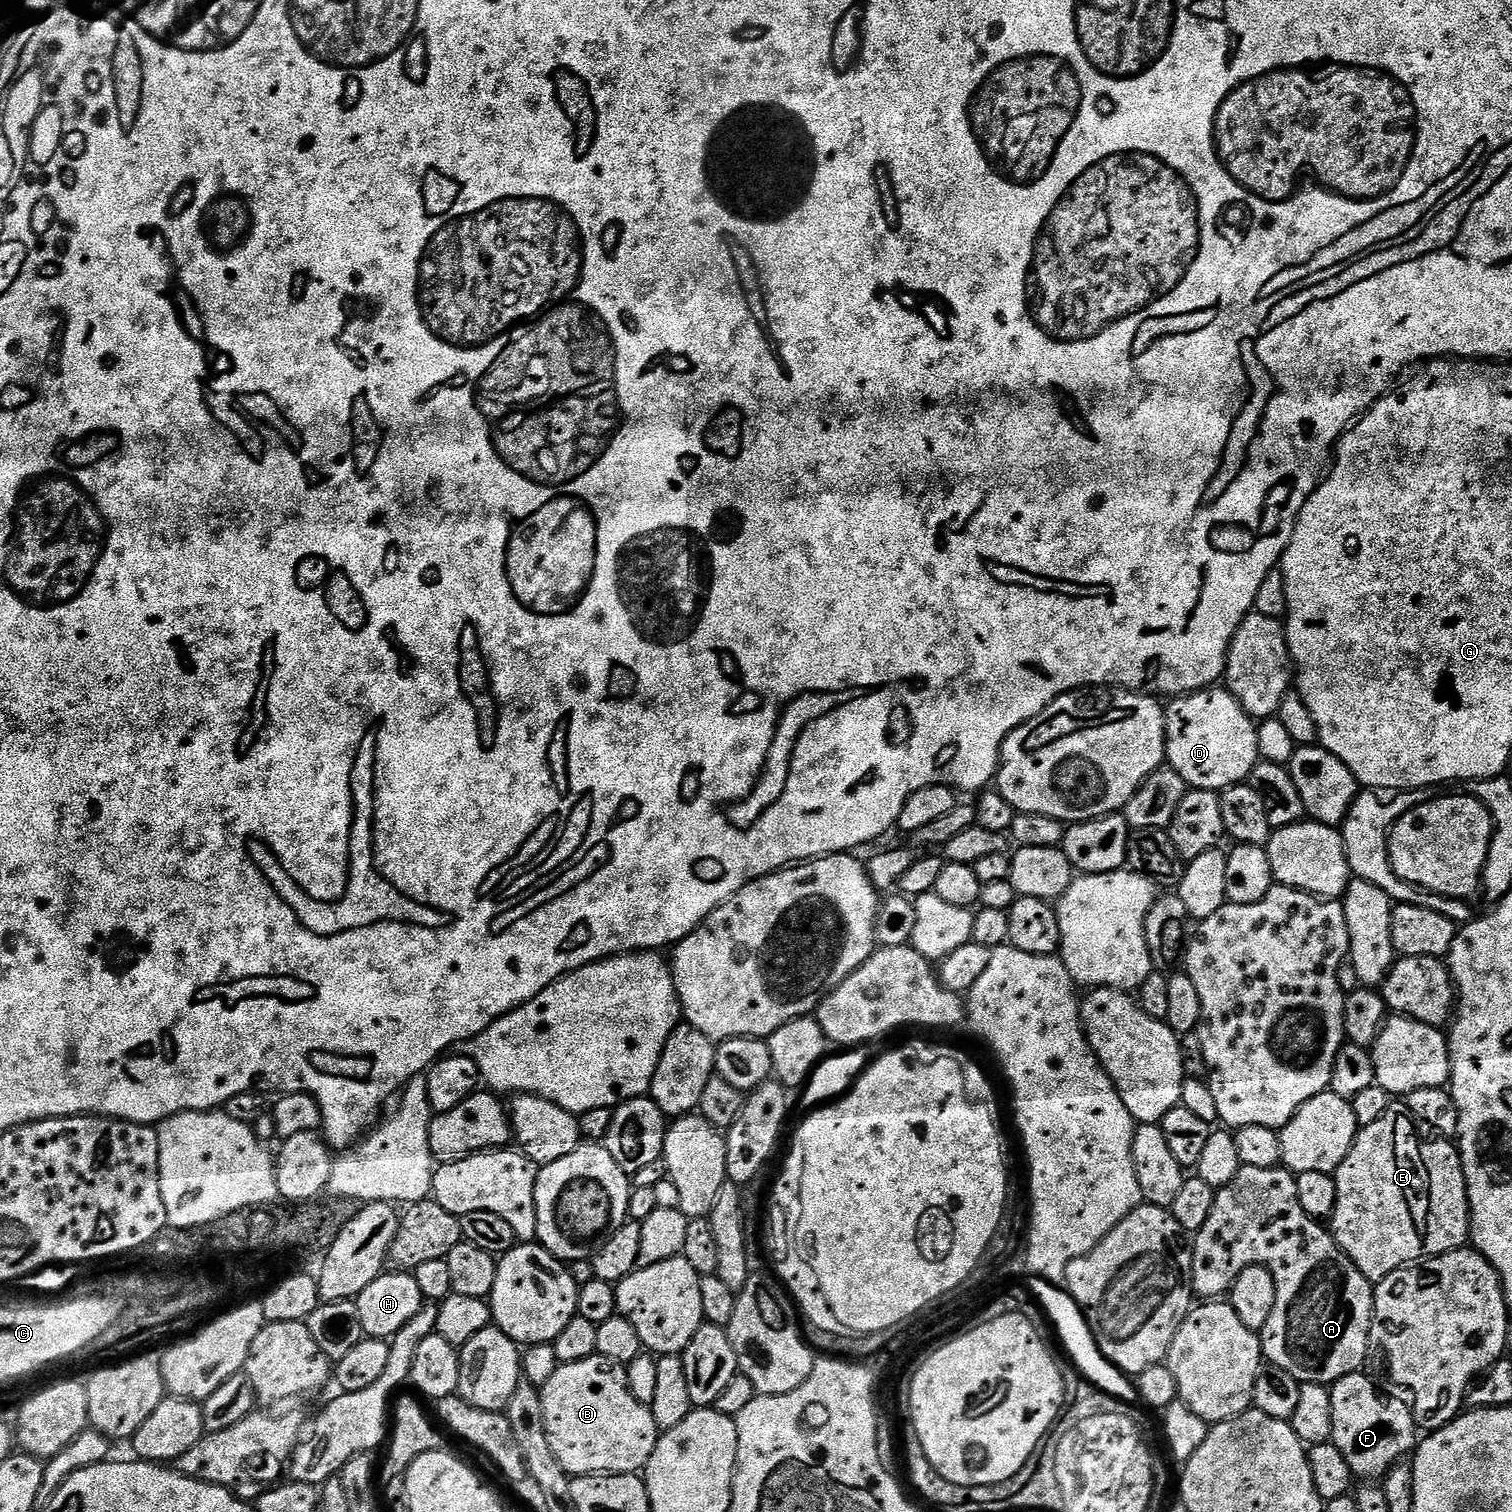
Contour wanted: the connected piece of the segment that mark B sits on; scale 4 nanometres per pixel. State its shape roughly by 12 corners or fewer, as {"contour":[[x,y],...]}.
{"contour":[[561,1364],[540,1389],[570,1477],[636,1474],[651,1407],[625,1365]]}

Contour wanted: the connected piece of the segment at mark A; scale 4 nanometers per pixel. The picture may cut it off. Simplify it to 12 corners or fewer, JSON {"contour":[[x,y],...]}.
{"contour":[[1241,1166],[1194,1233],[1192,1290],[1270,1270],[1262,1356],[1331,1386],[1370,1356],[1373,1281]]}

